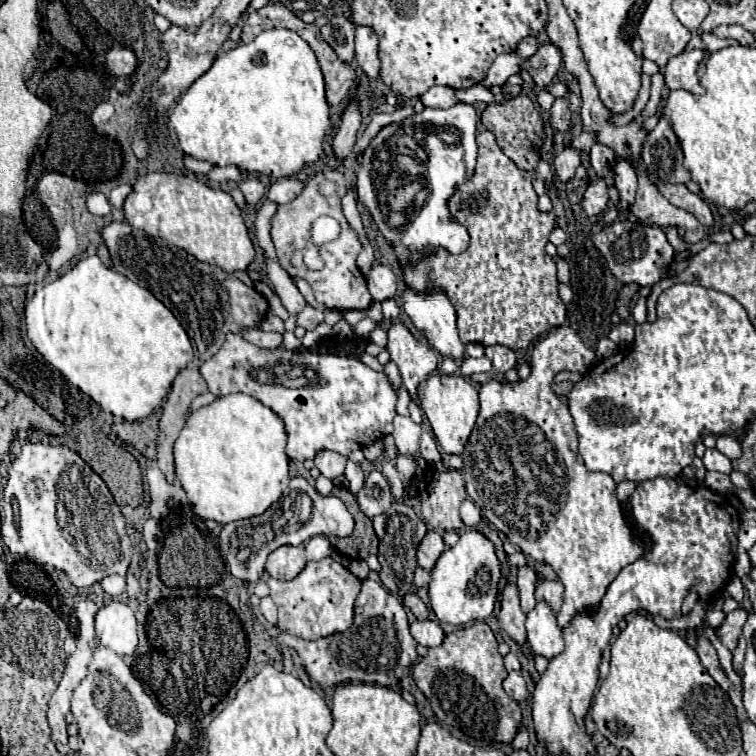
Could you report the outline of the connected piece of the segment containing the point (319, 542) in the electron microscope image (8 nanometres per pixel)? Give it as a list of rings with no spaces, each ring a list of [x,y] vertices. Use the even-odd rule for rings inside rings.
[[[313,537],[305,543],[305,557],[307,561],[321,561],[331,555],[331,543],[327,537]]]

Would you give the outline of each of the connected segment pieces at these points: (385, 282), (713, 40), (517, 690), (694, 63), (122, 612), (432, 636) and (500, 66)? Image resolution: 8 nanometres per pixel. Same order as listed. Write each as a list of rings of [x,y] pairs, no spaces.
[[[373,265],[365,273],[365,279],[367,279],[373,301],[381,303],[381,301],[393,299],[397,295],[397,281],[395,281],[393,271],[387,265]]]
[[[701,33],[701,39],[703,39],[705,49],[707,49],[709,53],[715,53],[715,51],[719,51],[719,49],[725,49],[727,45],[735,45],[735,43],[737,43],[737,41],[733,41],[733,39],[719,39],[719,37],[715,37],[713,33]]]
[[[511,671],[503,681],[503,689],[515,701],[527,699],[527,687],[525,687],[525,679],[523,679],[521,671]]]
[[[693,49],[693,51],[679,53],[679,55],[671,57],[667,67],[663,69],[667,87],[671,91],[673,89],[687,89],[695,95],[705,93],[705,89],[699,85],[699,77],[697,77],[697,69],[703,59],[705,59],[703,49]]]
[[[121,601],[103,605],[95,617],[95,631],[101,645],[113,649],[117,655],[133,655],[137,649],[137,621],[135,611]]]
[[[419,619],[411,623],[411,635],[423,647],[437,647],[445,639],[443,629],[435,621],[419,621]]]
[[[517,53],[499,55],[499,57],[495,59],[495,63],[491,65],[487,77],[481,81],[481,85],[487,87],[487,89],[491,89],[493,85],[503,85],[511,75],[519,73],[521,63],[523,63],[523,61],[521,61],[521,57],[519,57]]]

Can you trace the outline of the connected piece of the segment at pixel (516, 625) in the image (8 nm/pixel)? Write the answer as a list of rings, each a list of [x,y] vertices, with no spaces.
[[[505,585],[505,589],[503,589],[499,623],[505,629],[505,633],[517,643],[517,647],[523,647],[527,643],[525,615],[519,607],[519,593],[517,593],[515,585]]]

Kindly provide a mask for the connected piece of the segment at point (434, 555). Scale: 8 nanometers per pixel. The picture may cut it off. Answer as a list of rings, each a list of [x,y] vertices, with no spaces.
[[[431,529],[423,537],[423,541],[421,541],[419,549],[417,549],[417,563],[419,563],[419,567],[423,567],[425,571],[431,571],[435,567],[439,555],[445,551],[445,547],[447,545],[443,543],[443,537],[439,535],[439,531]]]

